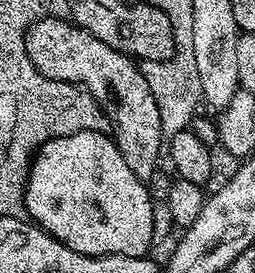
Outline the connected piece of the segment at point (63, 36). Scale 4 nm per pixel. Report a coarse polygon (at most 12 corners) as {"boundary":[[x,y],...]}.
{"boundary":[[44,16],[25,52],[87,90],[142,182],[165,154],[146,73],[74,21]]}

